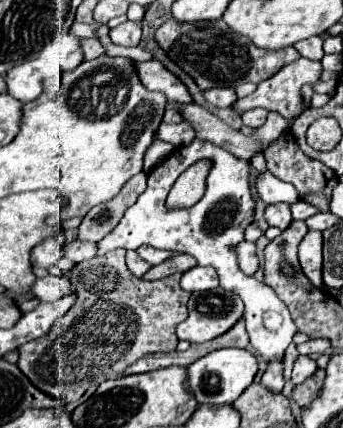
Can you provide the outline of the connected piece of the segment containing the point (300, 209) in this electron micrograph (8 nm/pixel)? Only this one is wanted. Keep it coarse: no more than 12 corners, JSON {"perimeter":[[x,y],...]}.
{"perimeter":[[305,201],[291,205],[293,219],[307,219],[319,213]]}

